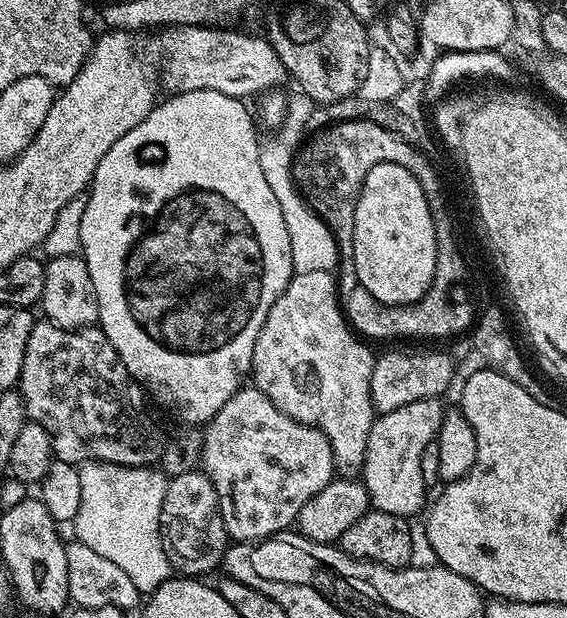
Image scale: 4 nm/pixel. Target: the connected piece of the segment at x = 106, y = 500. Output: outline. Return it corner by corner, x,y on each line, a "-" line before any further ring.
97,462
79,468
82,501
74,520
75,538
90,545
94,553
108,558
113,565
118,565
118,569
123,569
141,593
156,591
174,571
160,536
160,514
168,479
156,470
160,469

